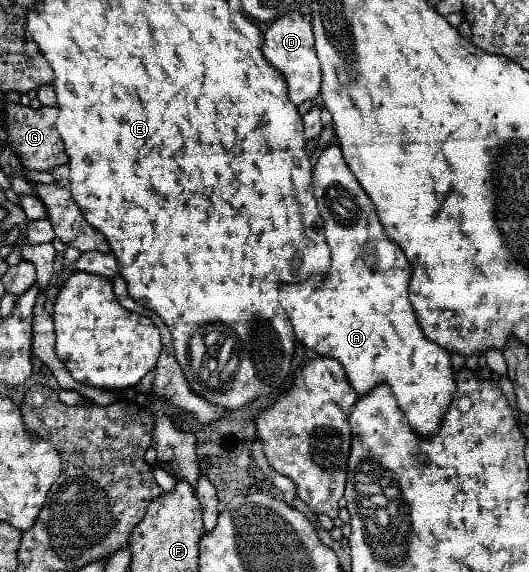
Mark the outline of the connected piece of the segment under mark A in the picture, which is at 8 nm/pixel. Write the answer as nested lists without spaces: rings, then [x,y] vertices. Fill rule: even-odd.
[[[329,145],[317,159],[313,167],[315,177],[315,199],[319,203],[321,217],[325,219],[325,231],[327,231],[327,243],[331,247],[331,269],[323,281],[323,287],[315,287],[315,277],[297,283],[297,285],[281,285],[281,305],[289,315],[289,321],[295,329],[297,339],[311,351],[315,351],[321,357],[331,357],[341,361],[349,383],[357,391],[357,395],[367,395],[373,387],[387,383],[397,399],[397,405],[405,413],[407,421],[411,423],[413,431],[419,433],[419,437],[433,437],[435,431],[439,431],[441,419],[451,405],[457,387],[455,387],[455,373],[451,367],[449,353],[429,341],[423,335],[423,329],[415,317],[415,309],[409,303],[407,287],[411,277],[411,265],[403,251],[395,245],[395,261],[387,269],[379,269],[377,261],[377,249],[373,249],[379,241],[387,239],[383,233],[383,227],[379,223],[371,223],[369,219],[377,219],[375,205],[371,203],[369,195],[363,191],[359,181],[353,177],[351,169],[347,167],[339,145]],[[353,223],[363,223],[359,227],[353,227]]]

